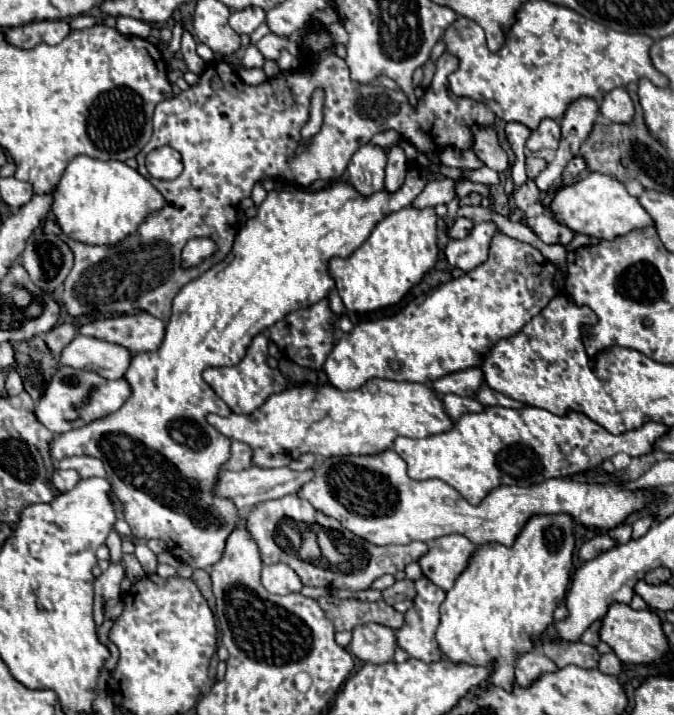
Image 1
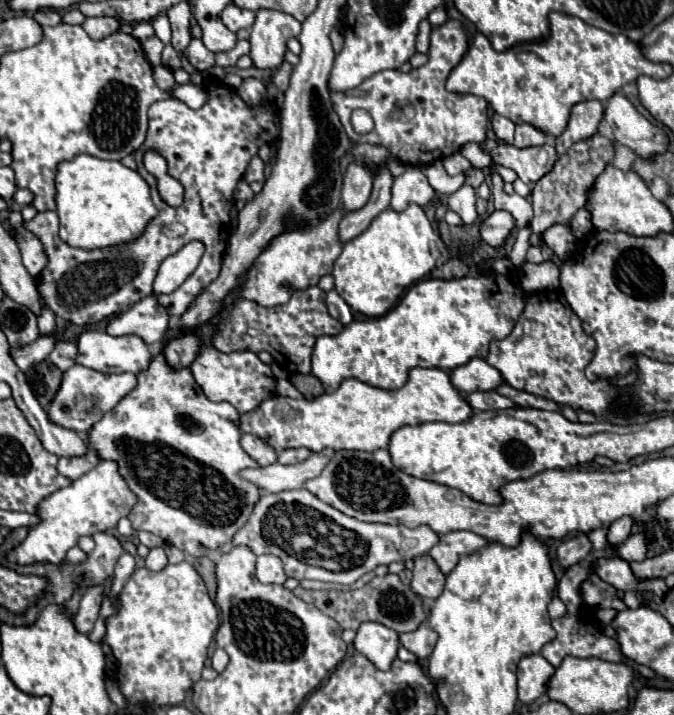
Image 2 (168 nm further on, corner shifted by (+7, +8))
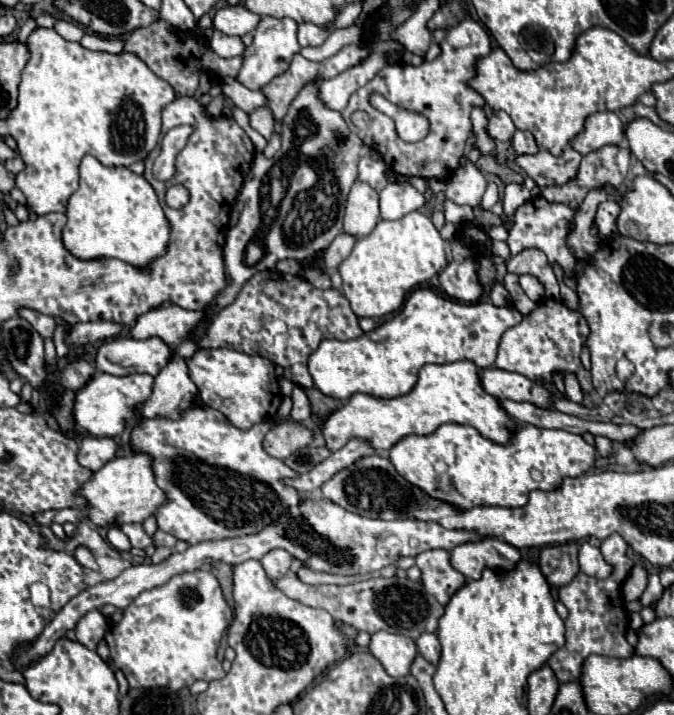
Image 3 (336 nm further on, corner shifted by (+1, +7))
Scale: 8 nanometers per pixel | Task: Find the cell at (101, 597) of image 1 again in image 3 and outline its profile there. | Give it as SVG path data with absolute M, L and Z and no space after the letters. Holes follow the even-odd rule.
M92 610L88 612L78 624L76 624L76 640L80 644L84 644L86 648L90 650L96 650L98 642L104 638L104 632L106 632L106 618L98 612L98 610Z

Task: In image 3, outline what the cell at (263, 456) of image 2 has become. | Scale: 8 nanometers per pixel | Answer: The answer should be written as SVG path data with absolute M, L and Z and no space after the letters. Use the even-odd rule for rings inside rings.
M286 420L282 424L276 424L266 434L264 450L270 456L276 456L276 458L284 460L292 452L296 452L298 448L304 448L304 446L312 444L312 440L314 440L314 432L310 428L306 428L302 422Z

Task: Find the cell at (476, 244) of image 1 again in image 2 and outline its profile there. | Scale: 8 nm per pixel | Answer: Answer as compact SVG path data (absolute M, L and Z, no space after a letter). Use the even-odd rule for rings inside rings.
M494 211L480 223L480 235L488 245L500 247L504 245L512 227L514 227L514 217L508 211Z

